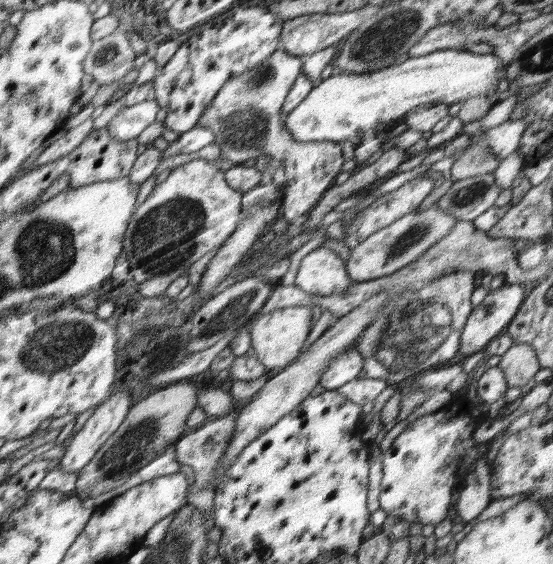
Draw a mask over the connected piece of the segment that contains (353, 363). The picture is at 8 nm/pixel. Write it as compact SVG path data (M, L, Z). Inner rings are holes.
M356 349L340 355L324 370L320 383L325 390L331 391L357 379L364 365L362 354Z

